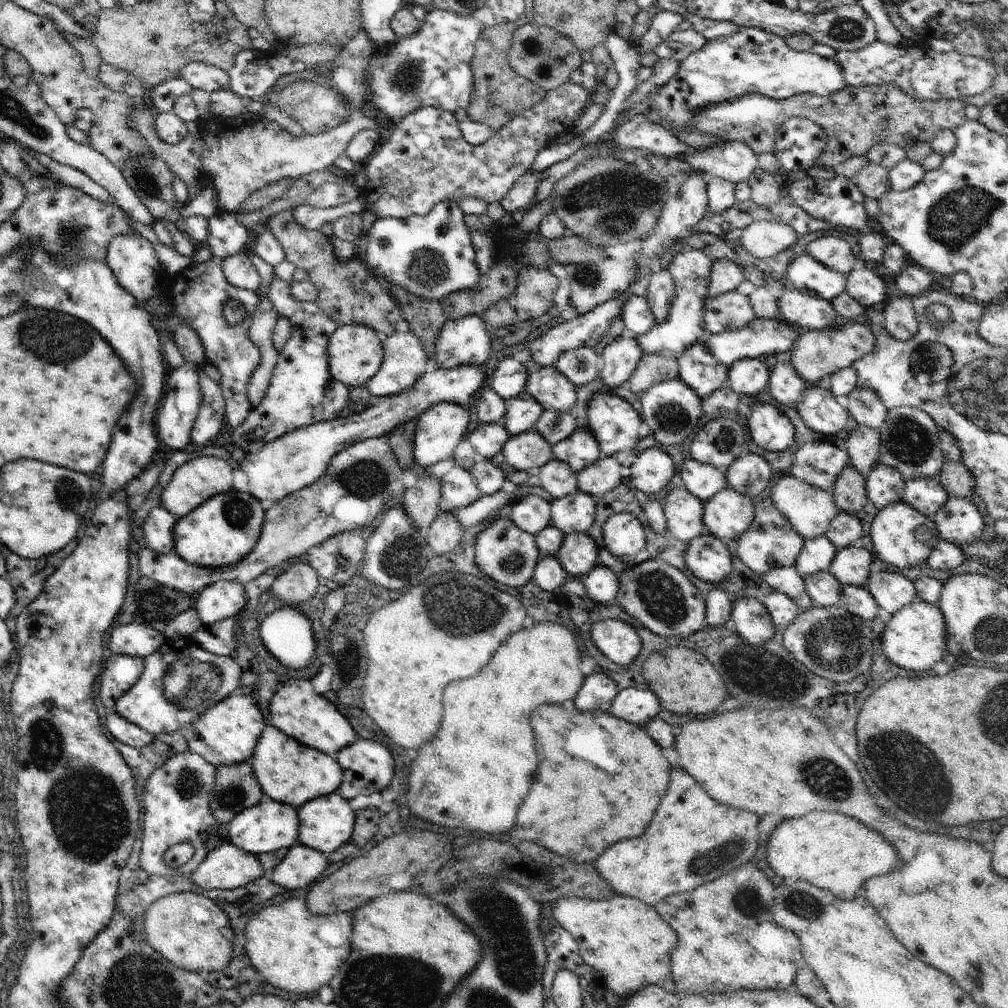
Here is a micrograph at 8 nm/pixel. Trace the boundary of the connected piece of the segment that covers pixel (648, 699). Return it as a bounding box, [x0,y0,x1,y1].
[606,687,661,728]

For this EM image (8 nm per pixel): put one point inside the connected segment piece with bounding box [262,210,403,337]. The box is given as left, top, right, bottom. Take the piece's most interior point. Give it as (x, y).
(349, 294)

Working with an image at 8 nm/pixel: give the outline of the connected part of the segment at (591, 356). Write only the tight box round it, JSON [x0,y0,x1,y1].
[553,347,604,386]

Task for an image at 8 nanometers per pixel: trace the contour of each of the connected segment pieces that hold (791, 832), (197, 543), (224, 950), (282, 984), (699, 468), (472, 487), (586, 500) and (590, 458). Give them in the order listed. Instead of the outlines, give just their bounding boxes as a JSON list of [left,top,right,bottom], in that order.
[[767,811,898,900],[174,488,266,568],[144,892,234,972],[244,897,352,994],[682,456,727,502],[440,465,482,508],[551,490,596,535],[552,427,600,473]]

